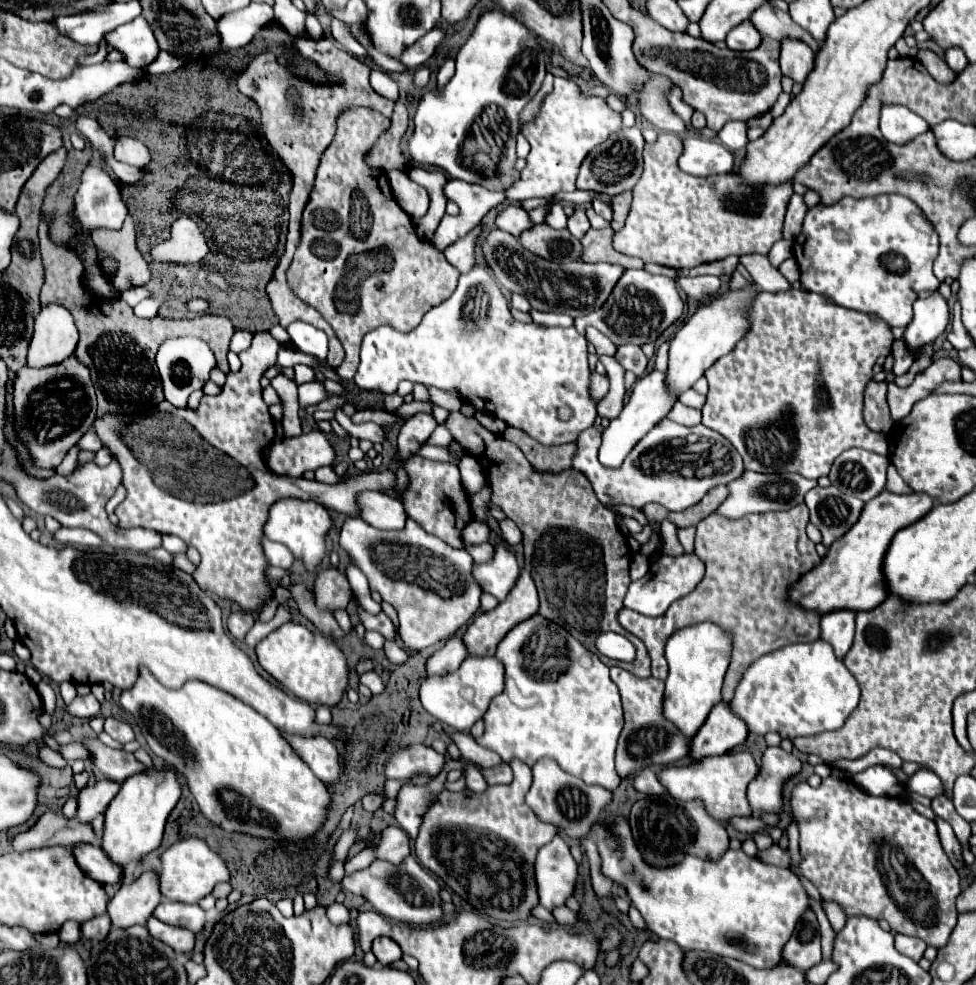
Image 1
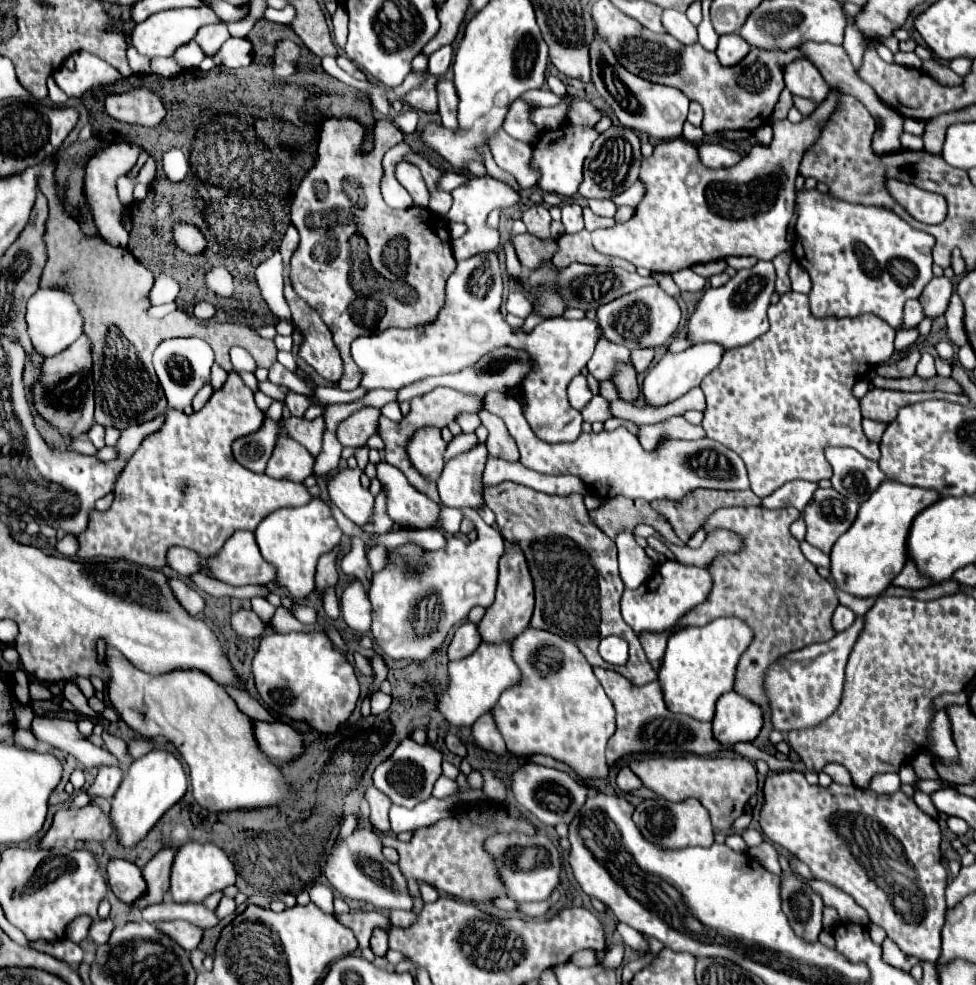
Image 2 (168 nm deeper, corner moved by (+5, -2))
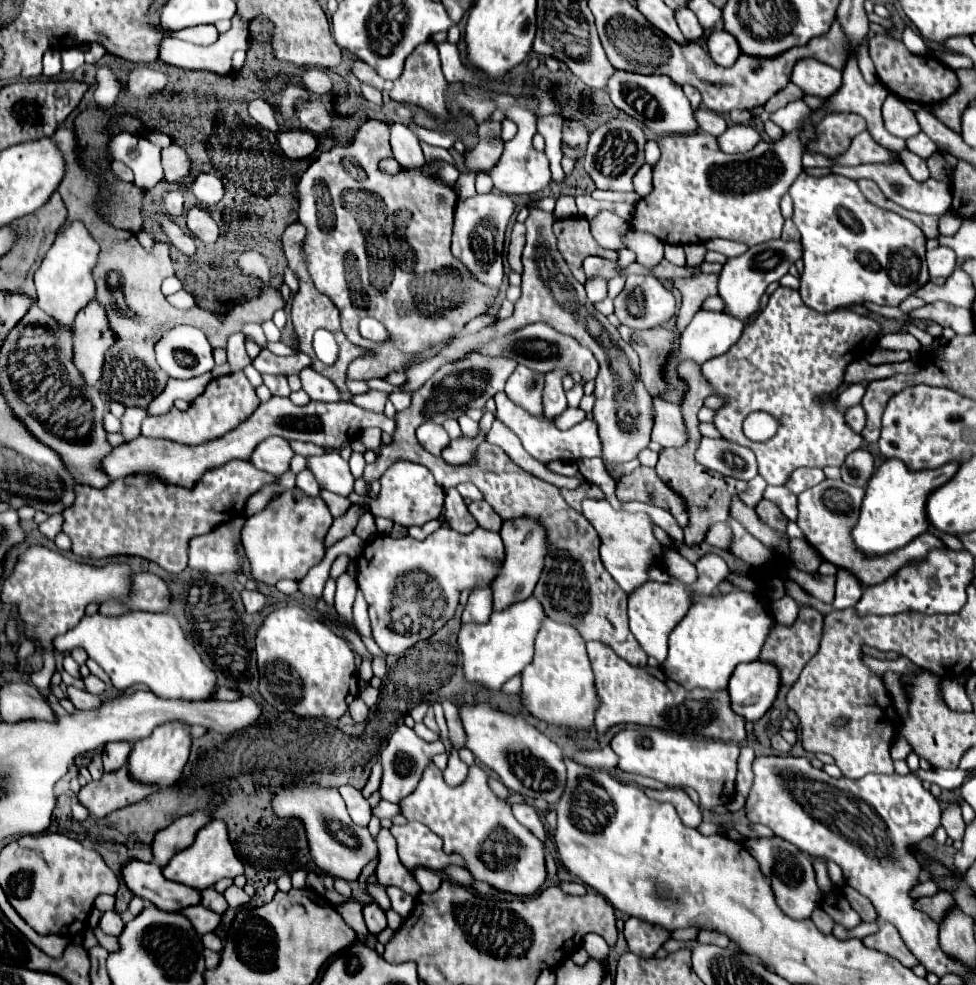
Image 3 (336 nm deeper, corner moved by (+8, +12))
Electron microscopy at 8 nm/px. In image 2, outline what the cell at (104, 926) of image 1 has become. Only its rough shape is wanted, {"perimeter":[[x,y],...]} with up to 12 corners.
{"perimeter":[[97,919],[89,927],[89,937],[101,945],[113,929],[111,919]]}

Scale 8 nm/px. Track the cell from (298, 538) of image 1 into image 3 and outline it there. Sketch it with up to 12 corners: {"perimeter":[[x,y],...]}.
{"perimeter":[[298,487],[242,525],[252,573],[302,581],[324,557],[328,505]]}

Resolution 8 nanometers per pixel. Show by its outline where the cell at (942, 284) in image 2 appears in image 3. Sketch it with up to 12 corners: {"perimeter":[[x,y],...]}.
{"perimeter":[[950,247],[926,253],[930,277],[948,277],[956,267]]}

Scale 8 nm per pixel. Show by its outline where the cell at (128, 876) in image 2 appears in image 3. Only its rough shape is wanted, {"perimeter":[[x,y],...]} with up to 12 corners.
{"perimeter":[[132,859],[130,891],[164,911],[198,905],[200,889],[168,881],[160,867]]}

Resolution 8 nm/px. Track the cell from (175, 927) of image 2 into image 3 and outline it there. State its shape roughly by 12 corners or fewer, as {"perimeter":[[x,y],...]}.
{"perimeter":[[204,905],[182,911],[200,935],[214,931],[220,913]]}

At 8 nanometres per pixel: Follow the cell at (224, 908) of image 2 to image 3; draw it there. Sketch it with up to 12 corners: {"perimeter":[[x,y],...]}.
{"perimeter":[[228,887],[224,891],[228,905],[244,907],[252,899],[244,889]]}

